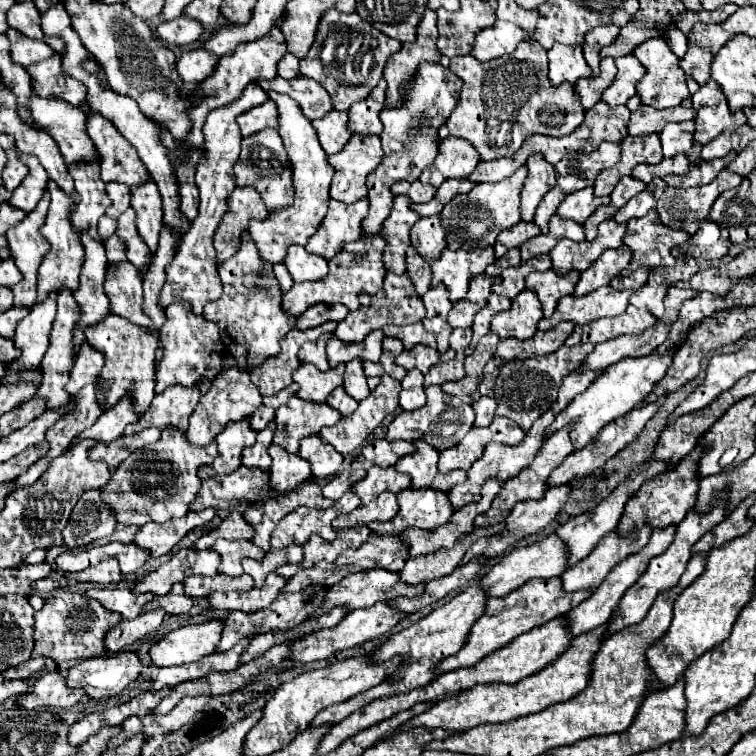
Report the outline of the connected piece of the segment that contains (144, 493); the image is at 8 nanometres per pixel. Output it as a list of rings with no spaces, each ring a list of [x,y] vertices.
[[[168,425],[162,429],[162,437],[152,443],[146,445],[142,449],[136,449],[128,459],[124,459],[112,473],[110,481],[104,485],[102,493],[104,493],[104,503],[112,505],[114,513],[116,513],[116,521],[122,525],[146,525],[146,521],[156,521],[156,523],[164,523],[168,519],[174,517],[184,517],[188,513],[188,505],[192,501],[192,497],[196,497],[198,489],[200,489],[200,477],[198,477],[198,467],[204,463],[212,463],[216,457],[216,441],[212,441],[210,445],[192,445],[186,437],[184,431]]]

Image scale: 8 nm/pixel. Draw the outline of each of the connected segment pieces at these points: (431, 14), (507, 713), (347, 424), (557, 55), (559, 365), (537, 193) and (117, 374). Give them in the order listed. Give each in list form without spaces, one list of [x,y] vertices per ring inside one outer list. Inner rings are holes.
[[[426,9],[424,17],[420,19],[416,27],[416,41],[404,43],[398,53],[392,53],[386,67],[384,67],[384,79],[388,83],[386,89],[386,105],[398,105],[400,83],[412,75],[422,61],[440,61],[440,53],[436,49],[436,11]]]
[[[606,625],[600,629],[594,629],[592,633],[584,633],[584,637],[574,637],[570,647],[562,655],[558,655],[550,665],[532,673],[524,681],[518,681],[516,685],[486,685],[486,687],[478,685],[456,697],[438,701],[428,711],[424,711],[424,713],[412,717],[410,721],[406,721],[404,725],[400,725],[400,731],[412,731],[416,727],[428,727],[428,729],[442,727],[448,731],[466,731],[466,729],[472,729],[482,723],[504,723],[504,721],[512,721],[512,719],[518,719],[524,715],[532,715],[554,703],[570,699],[586,687],[590,661],[600,647],[600,639],[602,639],[604,631],[606,631]]]
[[[384,375],[382,381],[380,381],[380,385],[378,385],[364,401],[360,401],[358,409],[356,409],[352,415],[342,417],[342,419],[340,419],[336,425],[332,425],[332,427],[324,427],[324,429],[320,431],[320,437],[324,437],[324,441],[328,441],[330,445],[334,445],[342,455],[354,451],[358,445],[362,445],[362,443],[366,441],[366,437],[368,437],[388,415],[392,415],[392,413],[398,409],[400,389],[402,389],[400,381]]]
[[[556,43],[552,45],[552,49],[548,49],[548,63],[550,63],[548,77],[552,85],[560,85],[564,81],[576,83],[580,77],[592,75],[588,63],[584,61],[582,47]]]
[[[574,345],[574,347],[560,347],[556,353],[542,355],[542,357],[530,357],[530,359],[518,359],[508,361],[496,379],[494,397],[498,401],[496,415],[504,415],[518,423],[524,431],[530,429],[530,425],[550,409],[550,405],[556,401],[560,381],[566,373],[572,373],[572,369],[578,369],[588,353],[592,353],[594,345]]]
[[[534,153],[528,159],[528,179],[522,189],[522,219],[532,221],[534,211],[540,203],[540,199],[556,185],[556,169],[552,163],[544,159],[542,153]]]
[[[106,315],[102,321],[98,321],[96,325],[86,327],[86,341],[88,345],[92,345],[94,349],[104,353],[104,367],[100,373],[100,383],[104,379],[112,381],[110,389],[108,389],[108,401],[106,401],[106,409],[112,407],[112,403],[120,401],[120,397],[124,397],[128,393],[128,389],[134,389],[134,407],[136,411],[142,415],[150,401],[154,399],[154,379],[156,379],[156,369],[154,369],[154,351],[156,351],[156,339],[148,337],[144,333],[142,327],[130,323],[128,319],[120,317],[120,315]]]

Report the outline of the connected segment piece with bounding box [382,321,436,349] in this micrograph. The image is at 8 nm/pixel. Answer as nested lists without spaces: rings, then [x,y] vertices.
[[[418,321],[418,323],[412,323],[412,325],[404,325],[404,327],[384,325],[382,331],[384,331],[388,337],[400,339],[406,349],[412,349],[412,347],[418,345],[418,343],[428,345],[428,347],[436,347],[436,337],[434,337],[432,333],[428,333],[420,321]]]

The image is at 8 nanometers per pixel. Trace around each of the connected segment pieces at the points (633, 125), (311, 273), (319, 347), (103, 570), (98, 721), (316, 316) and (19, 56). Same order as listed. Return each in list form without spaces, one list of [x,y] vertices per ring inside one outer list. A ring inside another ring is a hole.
[[[642,105],[638,111],[632,113],[628,131],[630,135],[648,135],[648,133],[660,133],[666,123],[670,121],[688,121],[694,119],[696,113],[692,107],[672,107],[672,109],[654,109],[650,105]]]
[[[292,245],[284,259],[294,281],[316,281],[324,279],[328,273],[328,261],[320,255],[308,253],[302,245]]]
[[[330,333],[322,335],[316,343],[306,343],[304,347],[300,347],[300,353],[298,353],[300,363],[312,363],[318,369],[328,371],[330,369],[328,359],[326,359],[326,341],[328,341],[328,337],[330,337]]]
[[[108,557],[106,561],[98,563],[92,569],[86,569],[82,573],[74,573],[72,579],[64,579],[60,581],[60,585],[70,585],[70,583],[78,583],[78,581],[92,581],[92,583],[102,583],[102,585],[118,585],[122,581],[122,573],[118,567],[118,561],[114,557]]]
[[[90,713],[90,715],[86,715],[84,719],[76,721],[76,723],[70,727],[70,737],[68,737],[70,745],[80,745],[80,743],[84,743],[90,735],[98,733],[104,725],[106,725],[106,719],[104,719],[102,713]]]
[[[318,303],[308,307],[298,319],[296,319],[296,329],[310,329],[316,325],[322,325],[324,321],[342,321],[346,317],[348,309],[340,303],[334,305],[326,305],[326,303]]]
[[[8,29],[6,35],[10,39],[10,59],[16,65],[28,67],[32,63],[38,63],[38,61],[48,59],[54,53],[54,49],[48,43],[36,41],[36,39],[30,39],[30,37],[24,37],[16,29]]]

